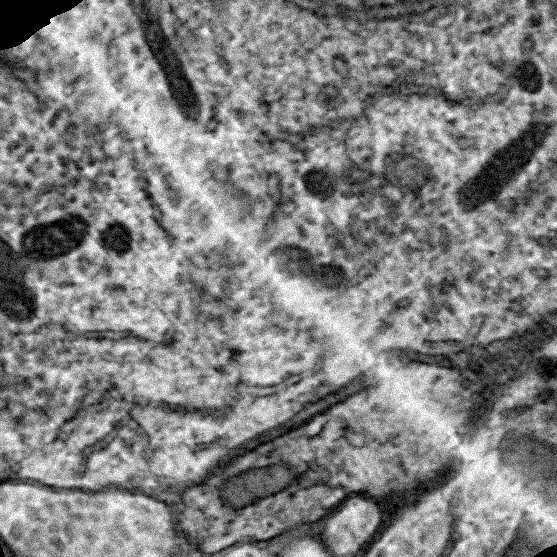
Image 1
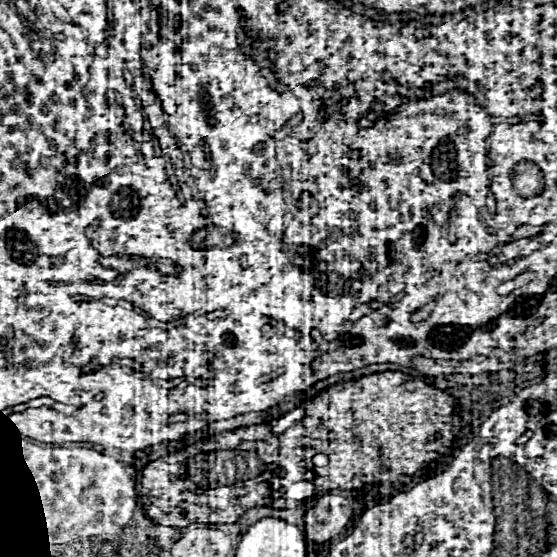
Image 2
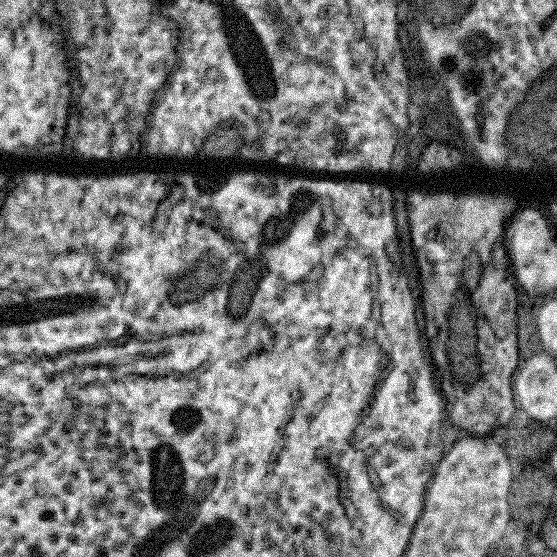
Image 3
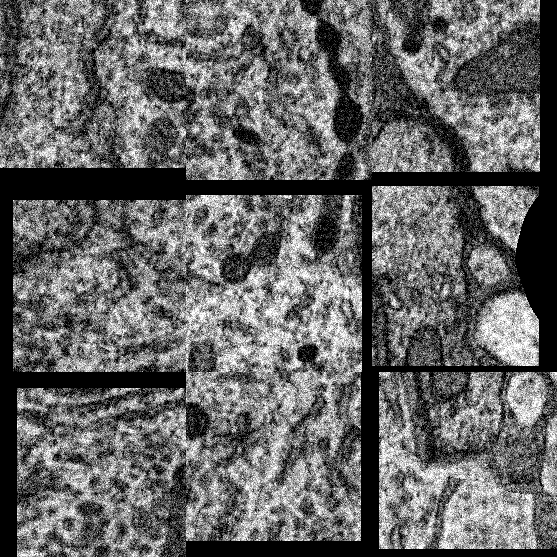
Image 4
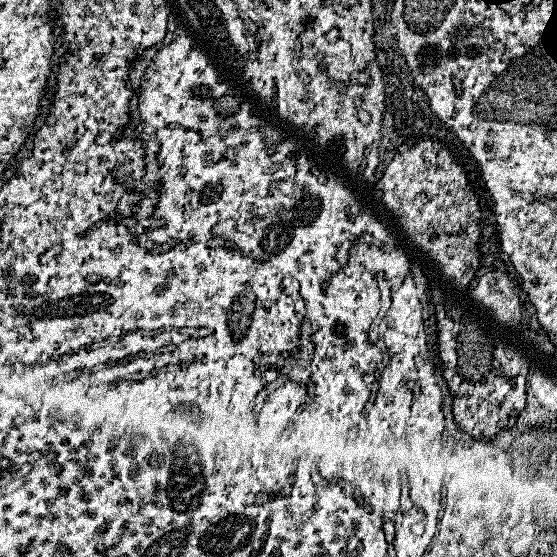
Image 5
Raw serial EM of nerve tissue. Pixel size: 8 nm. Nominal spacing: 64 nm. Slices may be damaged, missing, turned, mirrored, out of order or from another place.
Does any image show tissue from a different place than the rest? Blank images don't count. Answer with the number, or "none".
none

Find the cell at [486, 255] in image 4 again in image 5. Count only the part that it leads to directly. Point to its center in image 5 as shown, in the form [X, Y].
[497, 300]

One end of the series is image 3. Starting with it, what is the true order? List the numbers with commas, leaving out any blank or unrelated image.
3, 1, 5, 2, 4

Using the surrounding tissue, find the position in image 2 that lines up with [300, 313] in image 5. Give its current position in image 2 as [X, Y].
[239, 295]

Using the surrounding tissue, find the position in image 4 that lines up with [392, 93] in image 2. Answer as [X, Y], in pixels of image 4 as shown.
[97, 126]

